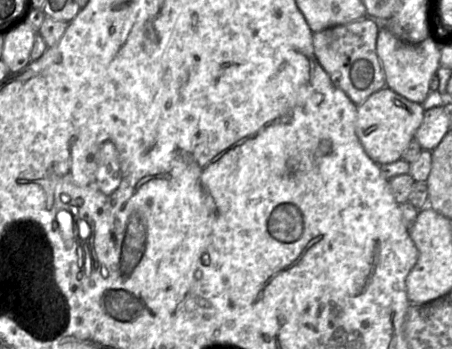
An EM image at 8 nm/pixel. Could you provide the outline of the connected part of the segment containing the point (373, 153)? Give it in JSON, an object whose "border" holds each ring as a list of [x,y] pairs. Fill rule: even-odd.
{"border":[[[388,87],[370,95],[357,106],[356,134],[366,154],[377,164],[388,164],[402,158],[402,155],[420,127],[424,108]]]}

